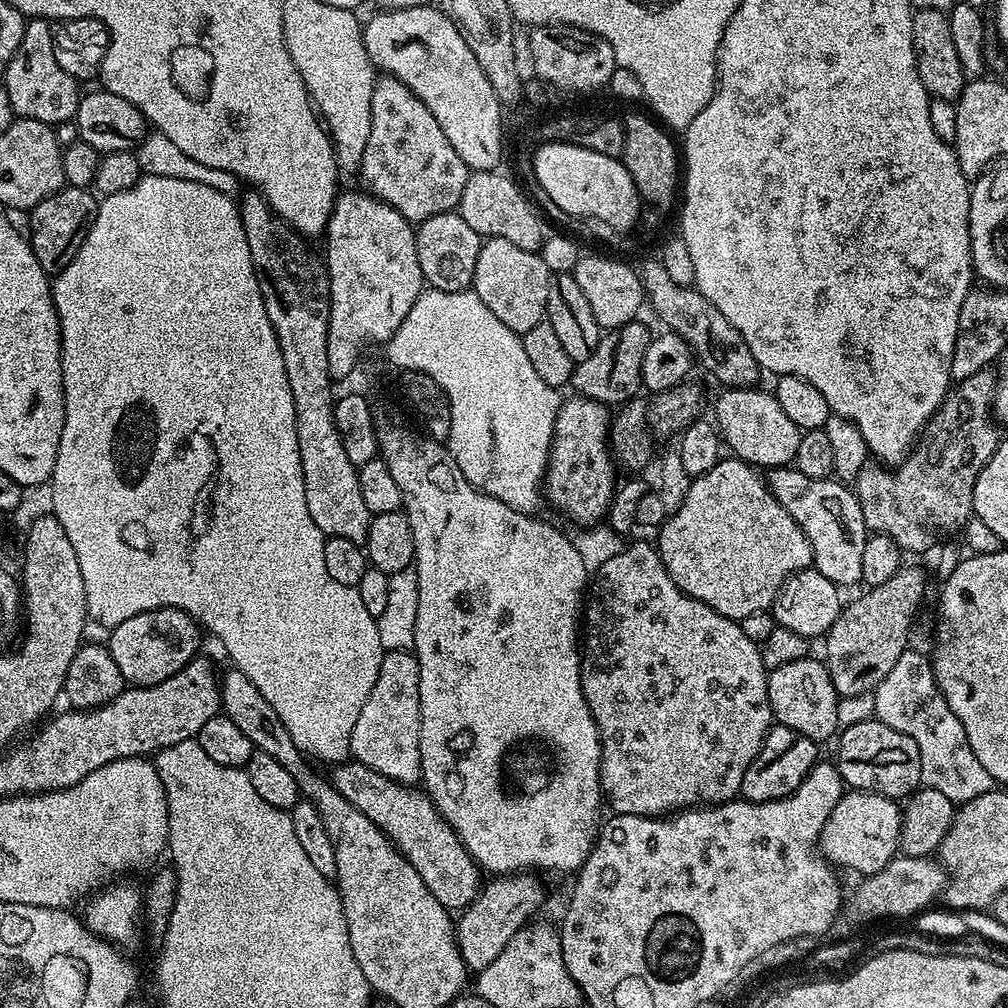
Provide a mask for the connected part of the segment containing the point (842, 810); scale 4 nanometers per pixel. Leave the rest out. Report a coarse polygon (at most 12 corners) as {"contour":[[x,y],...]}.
{"contour":[[845,791],[820,851],[867,878],[900,846],[901,805]]}

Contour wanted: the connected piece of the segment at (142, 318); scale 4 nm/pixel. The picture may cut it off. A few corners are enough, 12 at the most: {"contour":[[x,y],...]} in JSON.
{"contour":[[237,201],[55,273],[89,617],[180,608],[305,757],[385,650],[306,507]]}

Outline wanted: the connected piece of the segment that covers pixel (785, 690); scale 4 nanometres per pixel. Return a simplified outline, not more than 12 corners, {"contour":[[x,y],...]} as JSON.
{"contour":[[823,659],[771,669],[776,724],[817,742],[841,727]]}

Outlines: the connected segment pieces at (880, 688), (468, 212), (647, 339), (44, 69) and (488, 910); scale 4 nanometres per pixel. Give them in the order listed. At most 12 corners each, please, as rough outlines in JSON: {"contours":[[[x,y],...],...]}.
{"contours":[[[904,652],[871,695],[914,738],[923,787],[956,806],[993,791],[931,659]],[[500,170],[472,172],[459,214],[482,238],[539,252],[544,224]],[[634,319],[572,369],[573,393],[620,406],[654,336]],[[32,18],[2,73],[17,117],[75,117],[82,88]],[[506,874],[457,917],[471,971],[484,970],[544,904],[536,874]]]}

